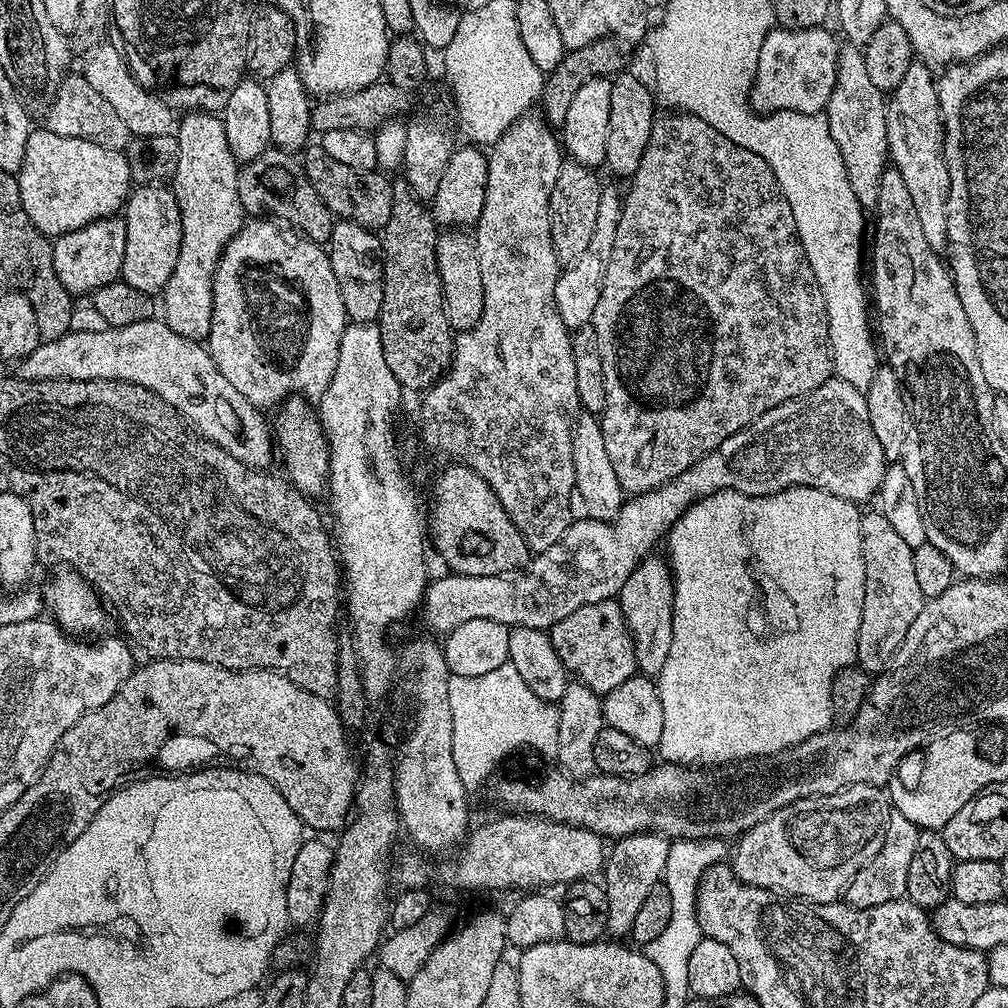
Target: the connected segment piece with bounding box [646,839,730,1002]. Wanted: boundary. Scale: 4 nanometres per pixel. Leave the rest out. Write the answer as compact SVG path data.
M673 839L668 845L662 883L666 886L666 890L670 890L670 922L666 925L666 930L662 930L658 938L654 938L654 942L646 945L648 958L658 966L658 971L662 974L665 1001L684 1002L689 999L690 953L702 938L696 917L696 892L700 888L700 880L704 877L704 873L729 855L730 848L726 845L724 840L677 839Z

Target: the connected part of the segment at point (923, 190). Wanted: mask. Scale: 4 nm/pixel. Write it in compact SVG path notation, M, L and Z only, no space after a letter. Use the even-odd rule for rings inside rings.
M913 62L902 82L887 97L886 134L891 167L902 174L906 190L914 202L922 235L930 244L930 250L938 254L948 247L946 230L946 202L950 190L950 174L944 157L944 119L940 117L940 103L936 93L937 77L924 62Z

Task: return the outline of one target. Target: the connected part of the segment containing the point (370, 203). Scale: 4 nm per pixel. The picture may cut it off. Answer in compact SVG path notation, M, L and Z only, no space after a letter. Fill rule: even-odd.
M319 146L305 147L302 152L302 163L306 178L310 178L310 186L318 190L318 198L322 198L322 202L332 212L333 217L349 220L358 226L373 230L382 230L386 222L390 222L392 180L385 173L379 170L375 172L350 170L350 166L330 158L330 154L326 154L326 150Z

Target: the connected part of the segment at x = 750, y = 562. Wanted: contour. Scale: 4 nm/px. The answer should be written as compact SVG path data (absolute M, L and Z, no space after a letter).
M787 488L781 492L775 492L769 496L742 496L734 490L715 492L706 498L691 504L678 518L677 524L668 529L667 537L672 537L672 549L666 555L667 563L672 573L672 585L674 586L674 606L672 607L672 637L670 638L670 654L666 654L666 666L662 666L658 677L660 701L662 702L662 736L658 745L658 756L661 761L670 764L682 764L685 766L732 766L737 762L767 758L776 756L779 752L785 752L793 748L798 742L810 738L814 734L825 731L833 723L831 706L831 687L834 685L836 675L846 666L851 665L856 659L856 626L862 622L862 598L864 597L864 559L862 558L862 538L858 527L858 511L855 503L843 500L837 496L825 494L817 488Z

